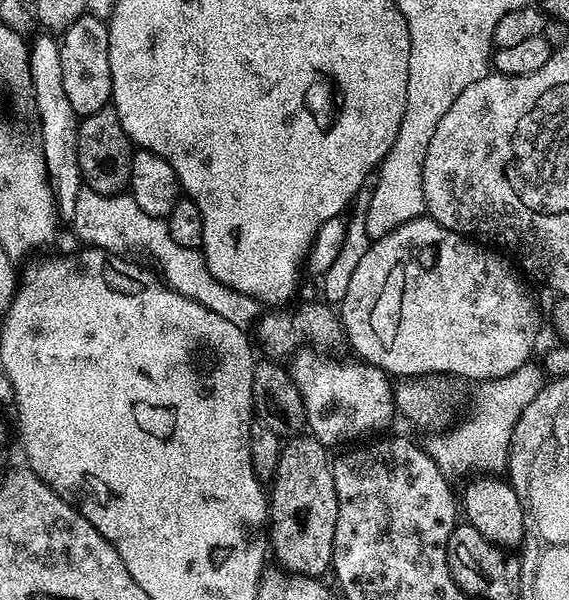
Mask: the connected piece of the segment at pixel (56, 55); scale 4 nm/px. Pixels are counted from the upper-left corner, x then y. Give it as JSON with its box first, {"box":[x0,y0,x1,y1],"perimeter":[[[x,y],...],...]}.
{"box":[28,32,83,219],"perimeter":[[[41,32],[29,46],[28,85],[33,86],[33,102],[37,105],[37,122],[41,125],[41,155],[47,168],[49,186],[57,201],[57,213],[62,219],[75,216],[75,200],[83,188],[79,168],[79,116],[67,101],[63,89],[63,60],[60,41],[52,33]]]}

